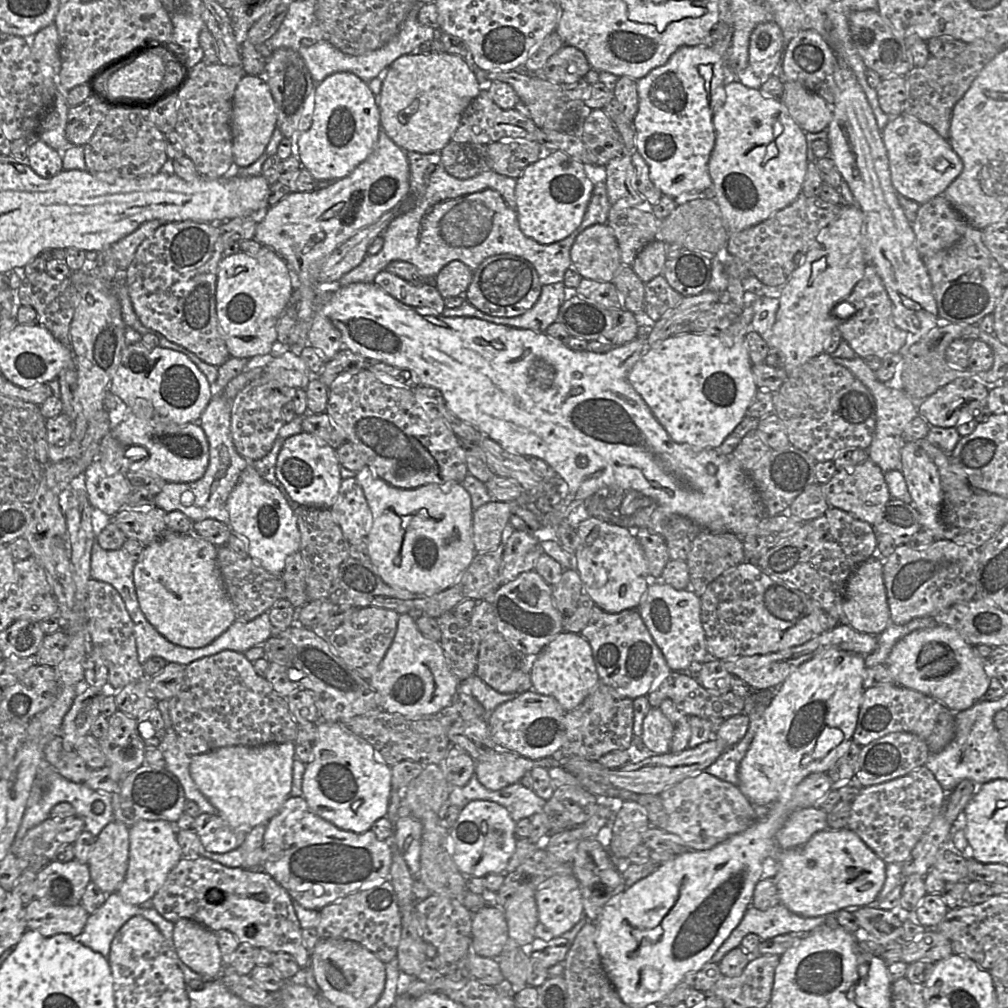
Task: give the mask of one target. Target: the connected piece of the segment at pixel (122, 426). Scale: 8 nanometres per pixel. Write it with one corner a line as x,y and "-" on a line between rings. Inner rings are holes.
131,412
125,420
111,430
111,433
122,445
127,447
125,454
129,460
129,471
158,476
167,483
190,483
199,480
207,469
209,443
198,423
177,424
160,416
143,419

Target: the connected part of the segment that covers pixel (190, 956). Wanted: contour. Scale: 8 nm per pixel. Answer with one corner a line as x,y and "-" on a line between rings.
182,918
174,923
173,939
179,958
191,970
205,976
204,982
222,977
224,965
215,932
200,923

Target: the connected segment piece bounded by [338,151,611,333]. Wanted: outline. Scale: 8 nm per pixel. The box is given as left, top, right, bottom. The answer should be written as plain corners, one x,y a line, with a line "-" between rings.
405,152
410,171
408,197
413,204
393,219
383,231
382,249
375,255
366,256
356,268
344,274
338,280
340,286
373,282
375,276
392,261
411,263
424,278
433,278
451,261
461,261
472,271
476,271
491,256
512,254
529,261
543,285
541,294
531,309
516,317
495,317
483,313
465,300
458,308
445,307
442,314
445,317
474,317
494,324
545,333
556,322
560,307
568,297
568,289
563,280
566,270
572,264
570,251
575,239
592,225
607,224
611,203
606,183
594,185
584,218
572,234
552,244
541,244
527,237
520,229
515,198
517,179
490,169
469,179
458,179
447,173
441,162
440,152

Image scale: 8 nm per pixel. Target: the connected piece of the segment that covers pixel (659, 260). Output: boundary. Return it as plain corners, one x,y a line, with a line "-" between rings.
655,239
647,244
636,256
631,265
633,271
647,283
658,275
662,275
667,261
667,245
665,242

